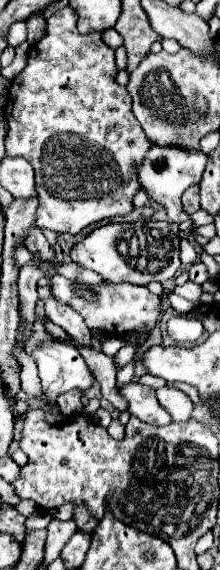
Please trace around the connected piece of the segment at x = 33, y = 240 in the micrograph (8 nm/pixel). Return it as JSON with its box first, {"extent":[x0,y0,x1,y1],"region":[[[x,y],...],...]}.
{"extent":[25,227,56,263],"region":[[[38,227],[32,228],[32,230],[28,231],[25,240],[25,246],[31,253],[36,253],[36,252],[41,253],[37,255],[43,258],[43,260],[49,263],[55,262],[56,259],[55,251],[50,247],[47,239],[41,233],[41,230]]]}

